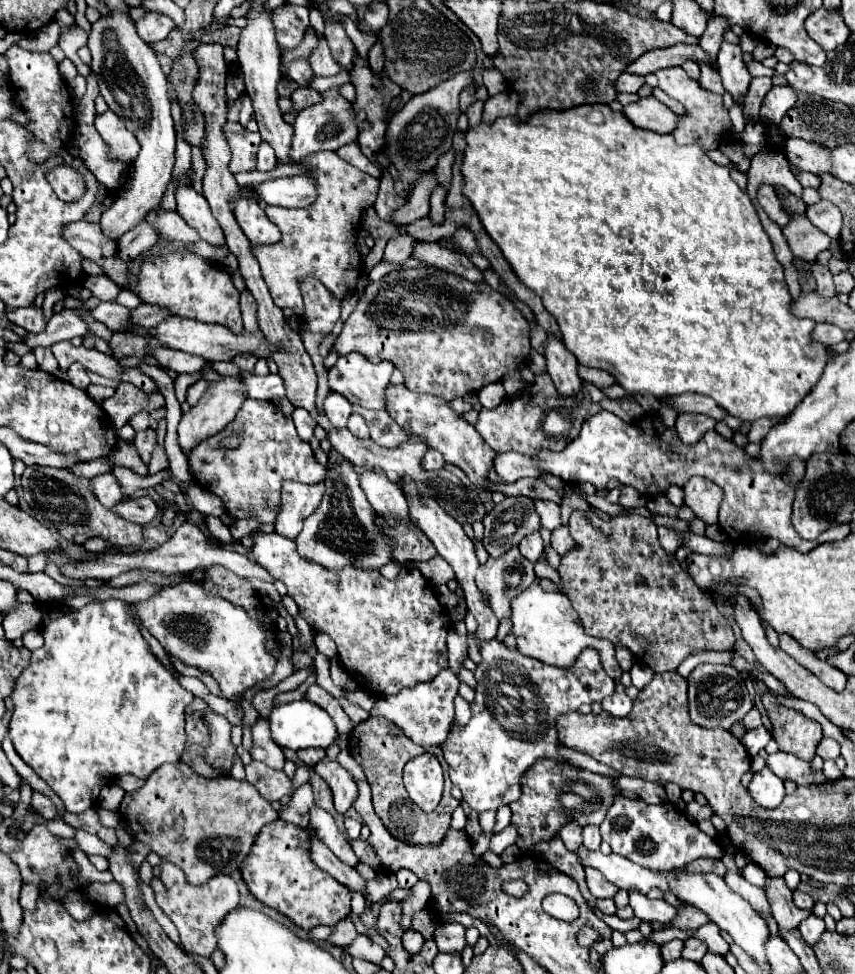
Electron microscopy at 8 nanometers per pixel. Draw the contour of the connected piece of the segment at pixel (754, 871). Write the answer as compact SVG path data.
M749 863L743 868L742 874L751 884L765 888L766 874L759 866L756 866L756 864Z

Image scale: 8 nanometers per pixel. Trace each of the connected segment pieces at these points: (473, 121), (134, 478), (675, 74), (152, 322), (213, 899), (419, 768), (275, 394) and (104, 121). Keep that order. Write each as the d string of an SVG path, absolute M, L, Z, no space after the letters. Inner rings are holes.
M476 101L466 111L470 128L477 126L482 121L482 112L484 109L483 101Z
M114 466L114 476L118 478L118 482L120 482L120 486L122 486L122 492L126 494L126 496L130 496L134 490L138 490L138 488L148 488L148 486L154 486L154 484L158 484L158 482L162 482L166 476L168 478L172 478L174 480L174 476L168 472L158 472L158 474L154 474L154 476L138 476L138 474L134 474L132 470L126 470L126 468L120 468L120 466Z
M666 68L666 70L658 70L654 74L658 78L660 90L664 90L670 98L678 100L686 108L686 114L678 116L678 124L672 132L672 136L678 144L698 144L706 152L706 150L716 150L722 136L726 136L726 138L736 136L732 120L728 116L728 108L722 102L722 94L714 94L714 92L702 88L700 82L686 76L682 68Z
M140 304L138 308L130 310L130 322L134 326L142 326L142 328L152 328L156 326L158 322L162 322L170 312L168 310L162 310L158 306L146 306L146 304Z
M162 862L162 882L166 884L168 892L165 895L155 895L159 907L167 914L176 926L181 945L186 952L196 952L200 956L212 956L216 950L214 928L216 924L238 906L238 884L224 874L210 878L204 886L190 886L182 874L180 866L170 862Z
M420 754L404 766L404 784L410 798L424 810L434 812L444 786L442 766L432 754Z
M246 374L242 382L244 382L244 388L246 388L244 398L274 400L274 398L282 398L286 394L284 380L278 374L268 374L268 376Z
M112 110L98 114L94 126L104 138L104 142L110 146L110 158L122 160L126 164L132 164L136 160L140 152L140 144L136 136L130 130L126 130L122 120Z

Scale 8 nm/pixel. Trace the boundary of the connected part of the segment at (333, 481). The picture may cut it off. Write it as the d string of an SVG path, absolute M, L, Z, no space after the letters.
M336 450L328 452L330 468L326 474L326 492L322 504L306 518L302 532L296 538L296 548L302 558L308 558L310 562L316 562L328 570L340 570L342 566L356 566L362 570L380 570L390 558L390 550L394 542L382 534L376 526L376 510L370 506L370 502L364 496L364 490L360 488L358 474L354 472L352 464L342 458Z

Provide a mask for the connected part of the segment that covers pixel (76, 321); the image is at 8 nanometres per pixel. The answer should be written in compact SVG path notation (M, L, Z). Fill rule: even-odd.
M64 308L62 312L58 312L58 314L54 314L50 318L50 322L48 322L44 332L28 334L28 338L24 342L26 342L28 348L36 348L36 346L48 348L54 342L72 340L74 336L86 336L88 332L90 332L88 324L78 314L78 310L76 308ZM32 338L34 338L34 342L32 342Z

